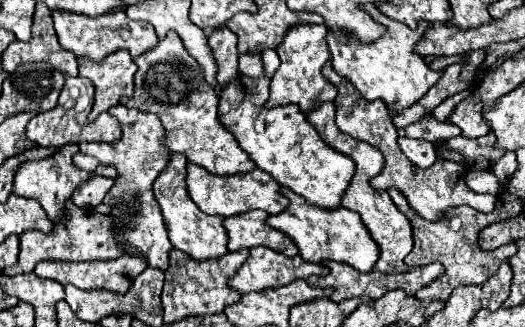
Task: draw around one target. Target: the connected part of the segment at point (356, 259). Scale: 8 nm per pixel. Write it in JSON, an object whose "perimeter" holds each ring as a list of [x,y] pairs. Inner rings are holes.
{"perimeter":[[[281,187],[281,193],[289,197],[291,205],[283,213],[271,215],[267,219],[267,223],[271,227],[287,233],[295,241],[295,245],[299,247],[301,259],[305,259],[309,263],[321,263],[325,259],[333,259],[333,261],[347,263],[347,265],[359,269],[361,273],[369,273],[373,269],[373,265],[379,259],[379,247],[371,239],[371,235],[365,231],[365,225],[361,223],[361,217],[357,213],[347,211],[343,207],[339,207],[335,211],[325,211],[325,209],[313,207],[307,201],[303,201],[303,197],[291,193],[289,189],[283,189],[283,187]]]}

